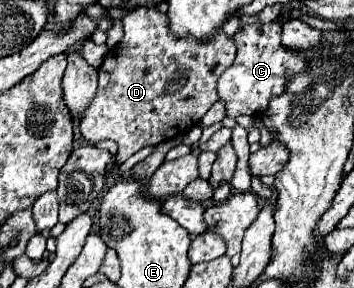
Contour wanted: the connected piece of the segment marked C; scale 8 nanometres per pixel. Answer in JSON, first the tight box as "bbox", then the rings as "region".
{"bbox":[217,23,309,117],"region":[[[263,23],[263,25],[247,25],[241,27],[233,41],[237,45],[237,57],[227,69],[217,85],[219,99],[225,103],[227,117],[239,115],[265,115],[269,101],[285,93],[287,83],[293,75],[305,73],[309,63],[303,51],[291,51],[281,43],[281,25],[279,23]]]}

